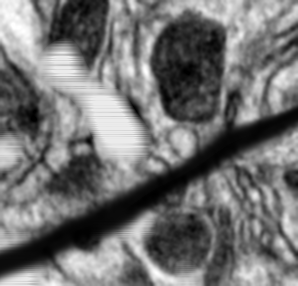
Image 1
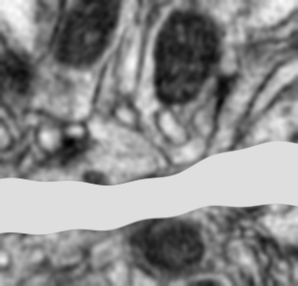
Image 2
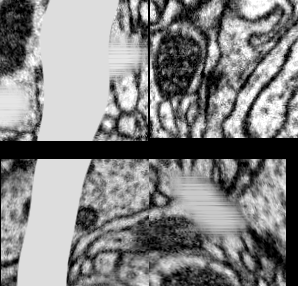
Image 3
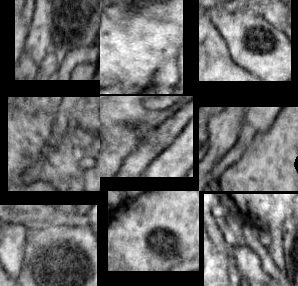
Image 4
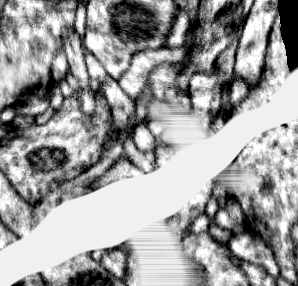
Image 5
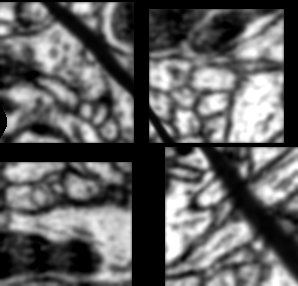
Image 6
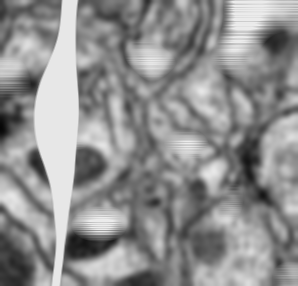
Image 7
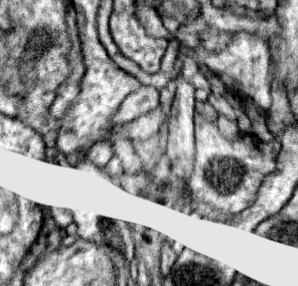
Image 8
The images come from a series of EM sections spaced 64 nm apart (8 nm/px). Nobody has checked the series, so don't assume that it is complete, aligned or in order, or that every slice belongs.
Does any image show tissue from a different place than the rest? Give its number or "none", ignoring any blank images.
6

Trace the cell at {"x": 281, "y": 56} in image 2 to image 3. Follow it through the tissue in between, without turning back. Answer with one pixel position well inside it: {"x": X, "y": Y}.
{"x": 239, "y": 61}

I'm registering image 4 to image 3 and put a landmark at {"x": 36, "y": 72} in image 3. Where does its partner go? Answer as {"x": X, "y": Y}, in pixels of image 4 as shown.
{"x": 168, "y": 40}

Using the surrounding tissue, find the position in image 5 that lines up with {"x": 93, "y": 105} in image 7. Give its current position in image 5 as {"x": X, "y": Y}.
{"x": 64, "y": 107}

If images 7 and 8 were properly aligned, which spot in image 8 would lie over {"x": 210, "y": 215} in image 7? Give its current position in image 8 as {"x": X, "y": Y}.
{"x": 98, "y": 248}

